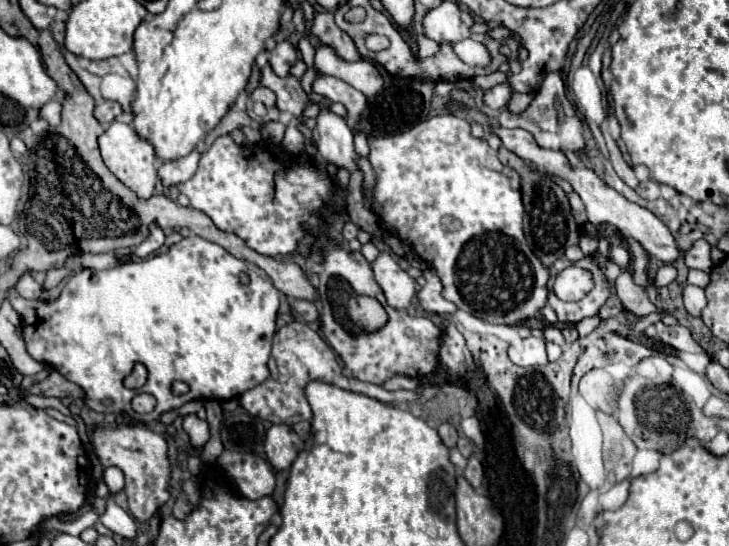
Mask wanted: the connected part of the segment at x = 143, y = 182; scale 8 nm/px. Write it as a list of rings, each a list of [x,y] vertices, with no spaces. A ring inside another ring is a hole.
[[[112,121],[108,125],[108,129],[98,137],[100,143],[100,153],[102,159],[106,163],[106,167],[128,187],[132,189],[140,199],[150,199],[154,195],[154,187],[156,187],[156,157],[154,157],[154,149],[148,141],[140,139],[134,129],[126,123],[118,123]]]

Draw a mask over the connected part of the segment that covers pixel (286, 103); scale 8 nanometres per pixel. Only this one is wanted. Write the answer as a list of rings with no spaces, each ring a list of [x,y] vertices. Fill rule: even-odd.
[[[262,67],[260,85],[272,89],[276,93],[276,99],[278,99],[278,109],[280,111],[290,111],[294,117],[300,117],[302,111],[310,103],[306,91],[302,89],[300,81],[294,75],[278,77],[270,67]]]

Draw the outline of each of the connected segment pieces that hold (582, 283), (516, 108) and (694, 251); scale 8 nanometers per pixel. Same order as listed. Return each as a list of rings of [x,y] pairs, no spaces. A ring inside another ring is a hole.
[[[570,265],[558,273],[554,281],[554,293],[562,301],[580,301],[594,289],[594,279],[588,269]]]
[[[514,91],[512,99],[510,99],[510,103],[508,103],[508,111],[512,111],[512,113],[522,113],[522,111],[526,111],[526,107],[530,105],[530,101],[532,101],[532,95],[524,95],[524,93],[516,93],[516,91]]]
[[[698,239],[686,253],[684,253],[684,263],[690,269],[700,269],[700,271],[710,271],[712,261],[710,261],[710,245],[706,239]]]

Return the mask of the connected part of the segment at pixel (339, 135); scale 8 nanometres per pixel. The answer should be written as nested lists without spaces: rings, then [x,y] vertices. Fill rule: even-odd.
[[[330,111],[318,115],[318,123],[312,131],[312,139],[320,157],[336,167],[358,171],[358,155],[354,151],[354,133],[346,121]]]

